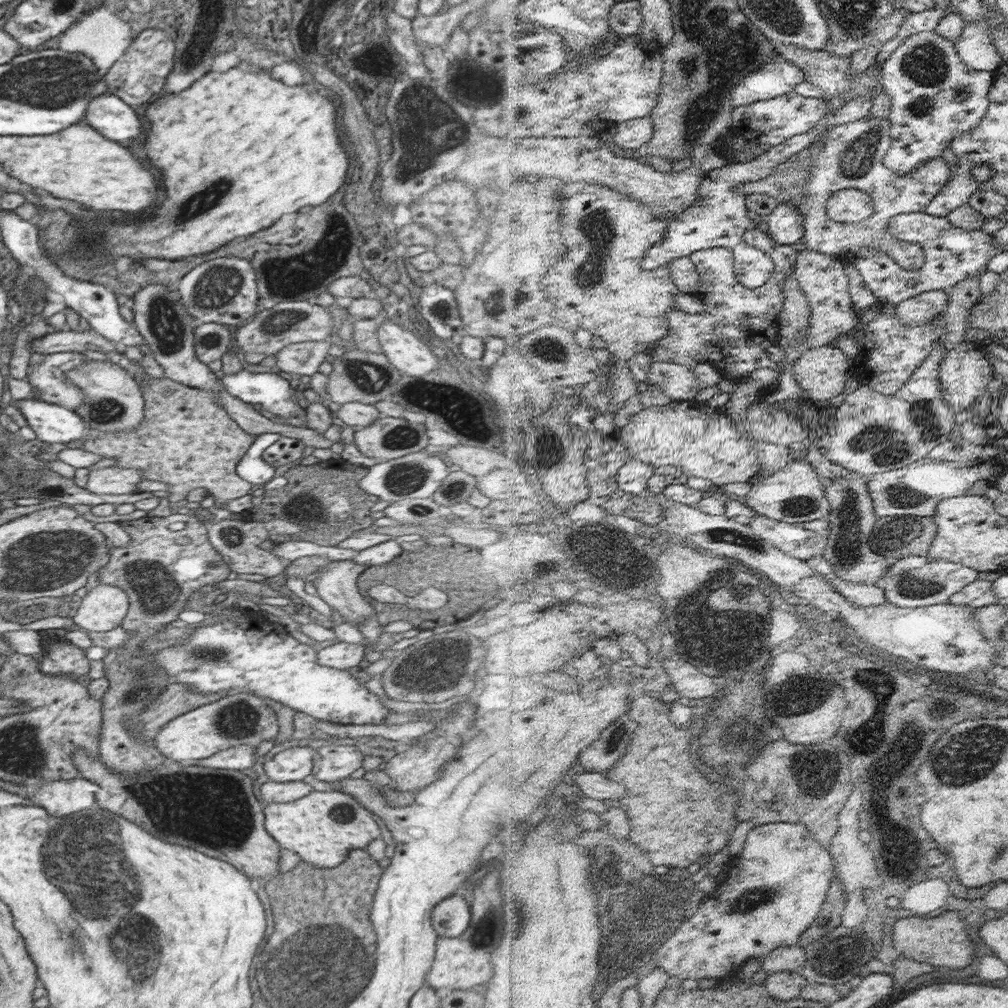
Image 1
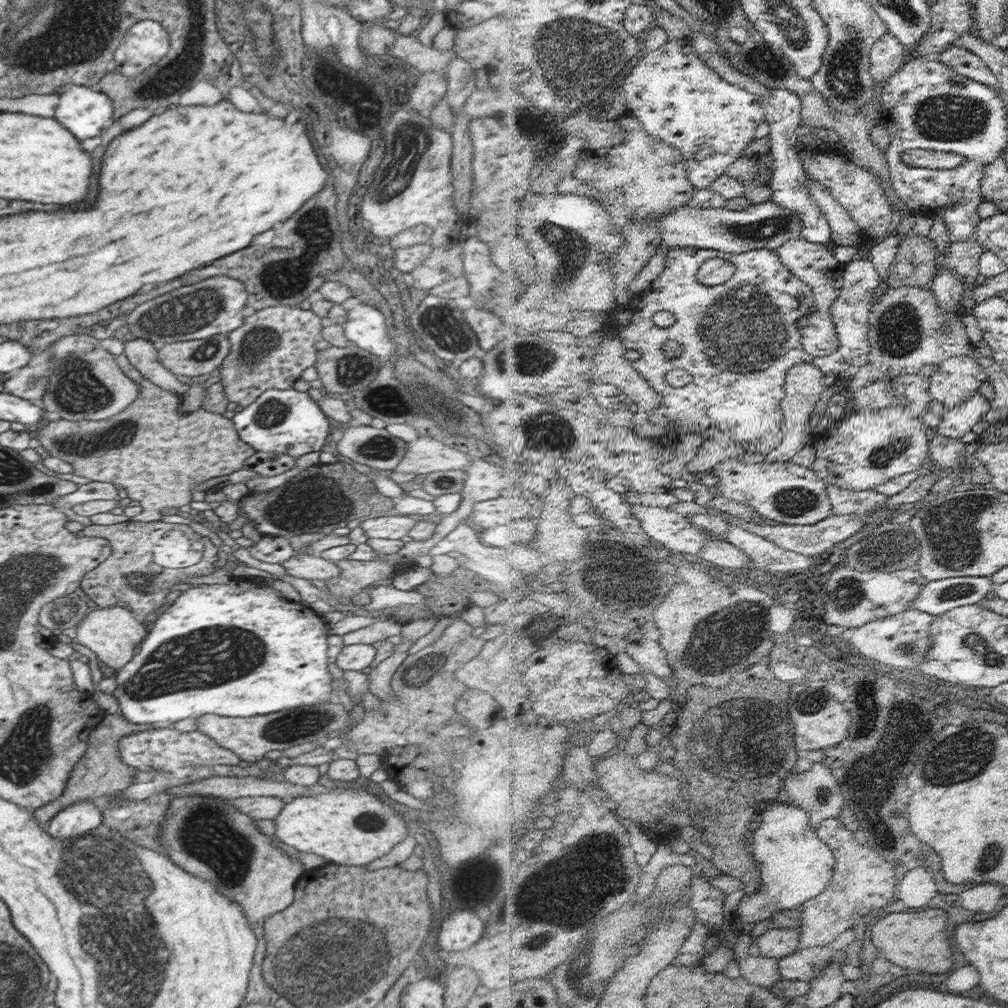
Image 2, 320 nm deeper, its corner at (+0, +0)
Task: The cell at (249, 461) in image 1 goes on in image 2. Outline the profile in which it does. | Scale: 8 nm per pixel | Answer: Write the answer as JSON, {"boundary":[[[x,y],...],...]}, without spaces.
{"boundary":[[[271,388],[263,392],[252,404],[237,409],[232,422],[240,440],[258,452],[282,452],[300,458],[308,452],[320,452],[330,444],[328,417],[307,392],[293,388]]]}

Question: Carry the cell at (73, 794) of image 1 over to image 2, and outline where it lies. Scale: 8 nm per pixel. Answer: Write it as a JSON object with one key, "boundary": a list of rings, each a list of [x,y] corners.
{"boundary":[[[93,800],[75,802],[50,820],[47,833],[61,840],[76,839],[103,826],[103,807]]]}

